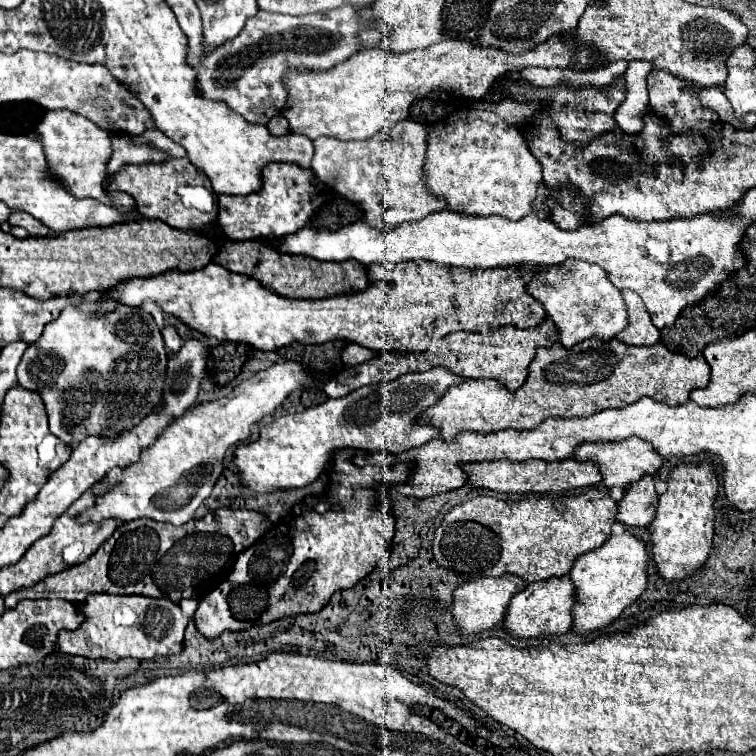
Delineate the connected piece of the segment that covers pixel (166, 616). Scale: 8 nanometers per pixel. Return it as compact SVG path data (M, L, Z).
M96 594L88 596L78 610L86 616L86 622L74 632L62 630L58 636L58 650L70 656L84 656L92 660L152 660L154 656L178 654L184 648L184 630L190 622L178 604L146 596Z

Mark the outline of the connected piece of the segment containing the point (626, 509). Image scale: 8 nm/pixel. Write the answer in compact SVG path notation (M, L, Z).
M644 476L642 480L626 488L624 498L618 502L616 522L624 526L644 528L654 520L656 504L658 504L658 494L654 490L654 480L652 476Z

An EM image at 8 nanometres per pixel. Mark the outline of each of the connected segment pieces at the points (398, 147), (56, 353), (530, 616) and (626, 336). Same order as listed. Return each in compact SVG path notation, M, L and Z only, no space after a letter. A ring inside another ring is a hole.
M411 118L384 128L368 140L314 140L312 172L320 182L332 186L364 210L364 220L376 228L394 228L408 220L420 220L432 212L446 210L446 202L428 192L424 184L424 156L427 149L426 127Z
M88 302L88 304L82 304L78 308L70 306L70 308L64 308L62 314L50 322L46 328L44 328L44 334L42 338L38 340L38 344L30 344L22 356L22 362L18 366L18 382L22 388L26 390L32 390L32 392L38 392L44 400L44 406L46 406L46 414L48 414L48 424L50 424L50 432L54 436L58 436L60 440L66 440L68 446L72 446L74 442L80 442L82 438L86 436L118 436L122 430L130 430L130 428L136 428L142 418L146 418L148 414L154 414L154 412L160 412L160 404L162 404L162 392L164 392L164 380L166 380L166 362L168 362L168 356L166 356L166 348L164 348L164 340L162 340L162 334L160 334L160 328L156 326L156 322L152 320L150 314L146 314L142 308L128 308L128 306L118 306L114 312L106 314L106 316L94 316L94 310L96 310L96 302ZM112 404L114 408L118 408L118 418L110 418L112 416Z
M568 576L534 582L528 584L522 592L518 592L506 610L504 628L512 638L540 638L540 636L560 636L566 634L572 626L572 610L574 606L574 584Z
M622 292L626 306L628 306L628 318L630 318L630 328L626 332L620 332L616 338L634 346L652 346L660 342L660 332L652 324L650 314L646 312L642 300L634 292Z

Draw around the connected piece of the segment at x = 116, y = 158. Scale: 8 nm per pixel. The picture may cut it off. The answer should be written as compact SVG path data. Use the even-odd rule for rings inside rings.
M112 134L112 160L108 162L108 174L118 172L126 164L144 164L144 162L160 162L168 156L162 150L156 150L152 146L136 146L130 142L128 134Z

